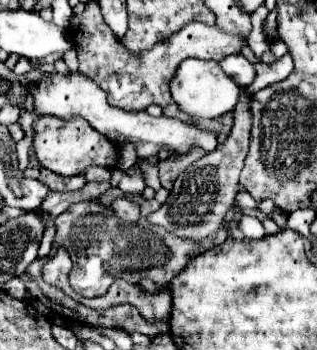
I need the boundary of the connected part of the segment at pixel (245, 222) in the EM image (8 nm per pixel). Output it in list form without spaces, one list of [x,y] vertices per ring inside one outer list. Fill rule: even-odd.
[[[243,215],[239,221],[239,229],[246,238],[257,240],[265,236],[262,223],[258,218],[251,215]]]

